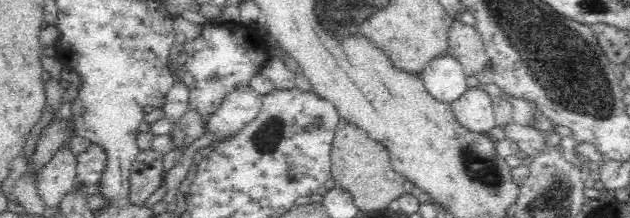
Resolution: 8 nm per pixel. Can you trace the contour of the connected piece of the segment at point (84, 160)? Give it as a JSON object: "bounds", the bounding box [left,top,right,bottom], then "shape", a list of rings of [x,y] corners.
{"bounds":[76,143,106,187],"shape":[[[91,143],[88,150],[77,156],[76,183],[89,187],[97,186],[106,168],[106,151],[97,144]]]}

